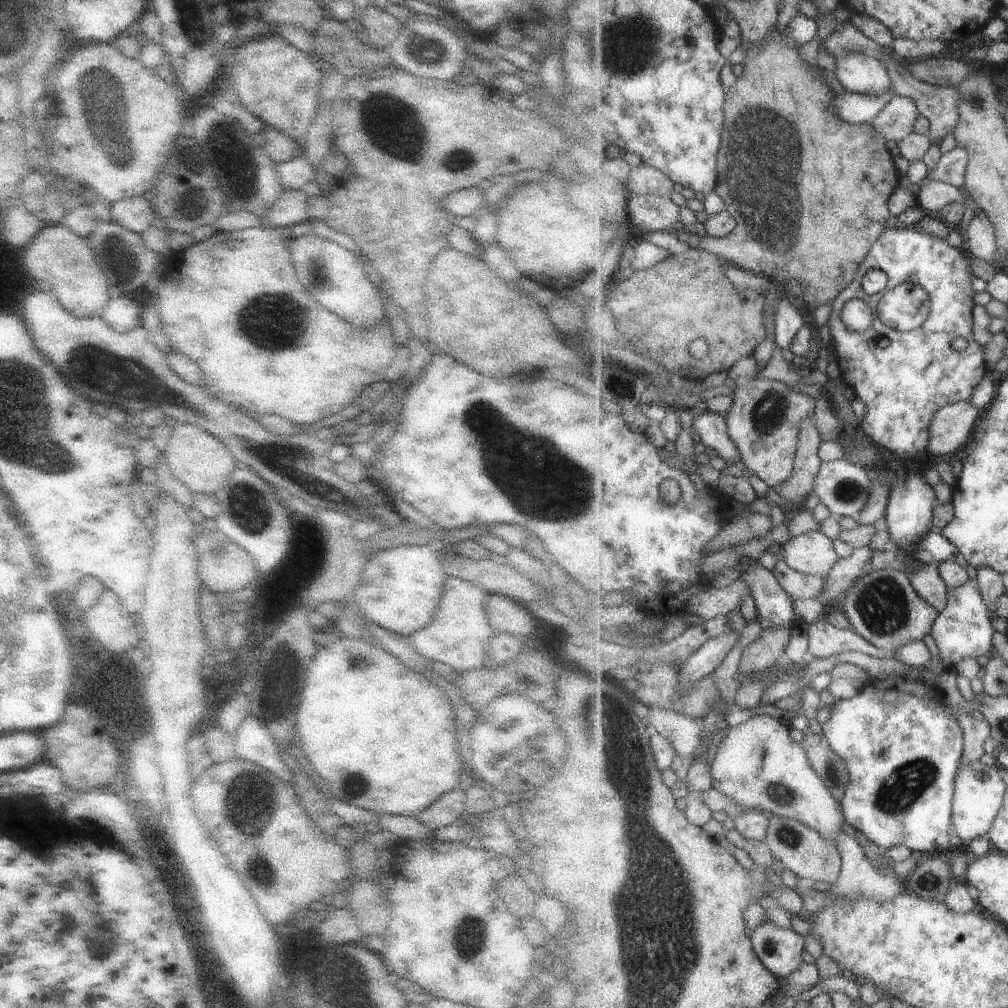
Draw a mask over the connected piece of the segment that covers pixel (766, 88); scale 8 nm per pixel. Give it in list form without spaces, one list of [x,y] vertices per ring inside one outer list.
[[[777,28],[770,34],[769,38],[758,45],[755,45],[749,52],[745,60],[744,74],[737,79],[735,86],[727,91],[727,130],[723,136],[723,145],[719,152],[719,181],[714,192],[718,193],[727,204],[727,210],[738,220],[737,229],[724,239],[707,239],[701,244],[701,248],[709,253],[717,254],[718,258],[724,258],[738,268],[753,270],[755,273],[765,276],[768,279],[774,278],[776,272],[784,272],[787,278],[794,279],[807,289],[803,292],[803,299],[818,308],[828,302],[834,302],[840,297],[844,290],[848,289],[858,277],[860,266],[867,261],[868,256],[875,249],[884,232],[890,228],[895,220],[888,206],[892,196],[900,187],[901,176],[894,168],[894,155],[888,148],[888,140],[880,134],[874,132],[874,126],[868,123],[847,122],[834,114],[831,110],[833,100],[838,98],[838,94],[828,86],[828,82],[820,79],[820,67],[810,65],[802,60],[799,44],[791,40],[786,31],[784,35],[778,32]]]

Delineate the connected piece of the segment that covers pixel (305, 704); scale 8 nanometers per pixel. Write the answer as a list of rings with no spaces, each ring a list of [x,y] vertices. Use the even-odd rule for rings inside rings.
[[[342,637],[329,647],[318,646],[306,676],[297,710],[298,752],[326,780],[334,799],[378,815],[410,816],[419,815],[445,792],[466,785],[452,702],[396,656],[366,639]]]

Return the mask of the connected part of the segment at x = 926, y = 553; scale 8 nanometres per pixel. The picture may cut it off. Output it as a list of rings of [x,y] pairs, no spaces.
[[[933,530],[920,540],[914,556],[923,564],[940,566],[948,560],[954,560],[958,553],[958,548],[944,534]]]

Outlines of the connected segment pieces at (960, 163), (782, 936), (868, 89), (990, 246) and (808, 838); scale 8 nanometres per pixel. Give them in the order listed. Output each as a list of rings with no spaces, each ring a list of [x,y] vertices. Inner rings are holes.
[[[957,146],[938,162],[938,168],[929,172],[924,180],[938,180],[964,188],[970,164],[970,154],[964,146]]]
[[[768,920],[750,931],[762,962],[780,978],[788,978],[803,965],[806,935],[776,926]]]
[[[862,53],[836,58],[835,75],[846,91],[856,94],[884,94],[894,86],[886,64]]]
[[[988,214],[975,216],[969,229],[964,233],[970,244],[970,251],[977,259],[999,265],[996,228]]]
[[[767,814],[769,829],[766,841],[772,847],[774,856],[780,860],[788,870],[803,879],[812,879],[814,882],[830,882],[832,885],[841,879],[844,866],[844,856],[839,844],[824,838],[817,830],[799,820],[783,817],[782,815]]]

